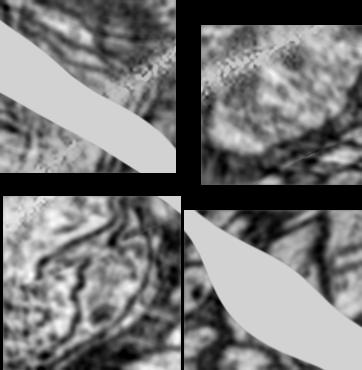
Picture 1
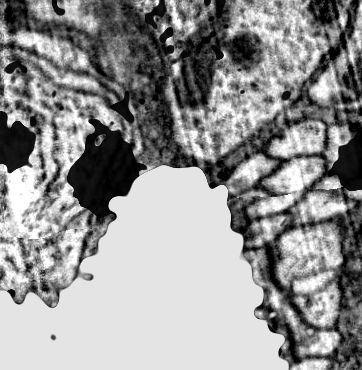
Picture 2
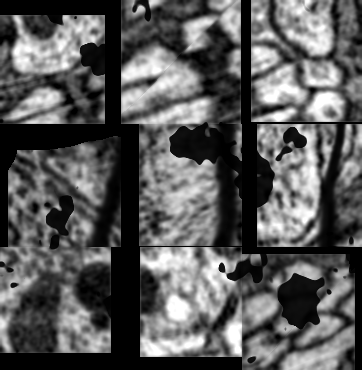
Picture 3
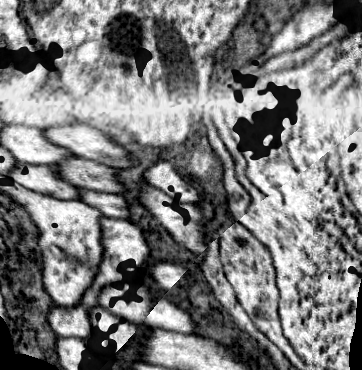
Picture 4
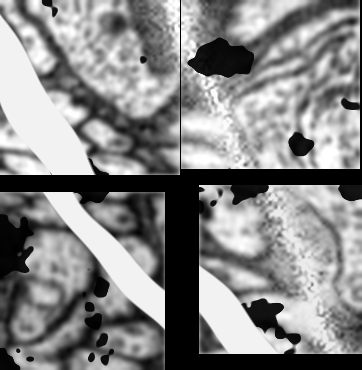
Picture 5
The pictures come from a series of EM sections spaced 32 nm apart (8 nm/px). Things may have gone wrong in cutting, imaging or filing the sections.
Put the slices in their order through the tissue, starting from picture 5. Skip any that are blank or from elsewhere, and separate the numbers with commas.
5, 2, 1, 4, 3

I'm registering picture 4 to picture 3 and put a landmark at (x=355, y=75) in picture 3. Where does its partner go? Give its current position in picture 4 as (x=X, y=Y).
(x=33, y=320)

